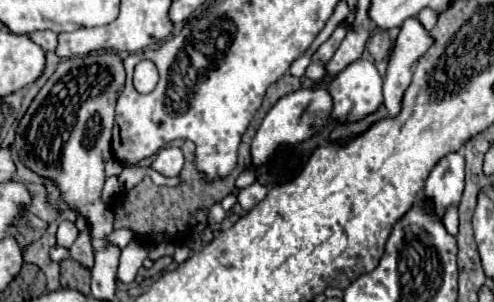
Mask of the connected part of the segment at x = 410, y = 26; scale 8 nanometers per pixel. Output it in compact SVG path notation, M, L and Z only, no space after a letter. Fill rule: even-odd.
M416 17L406 19L392 47L384 77L384 103L388 107L390 117L400 111L400 101L412 81L414 65L428 51L428 47L432 47L432 37L426 27Z

